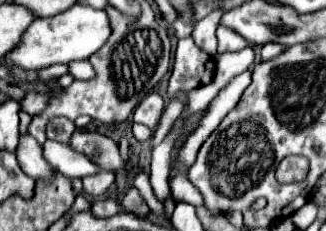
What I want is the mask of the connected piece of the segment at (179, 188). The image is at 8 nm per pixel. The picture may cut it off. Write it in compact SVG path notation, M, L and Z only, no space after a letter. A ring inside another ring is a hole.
M187 171L179 173L177 177L173 177L173 179L169 181L169 185L171 185L171 195L173 195L173 199L175 199L177 203L179 203L179 201L185 201L185 203L189 203L189 205L193 205L193 207L203 205L203 197L201 197L201 193L195 189L195 185L191 185L191 181L189 181L189 177L187 177Z

